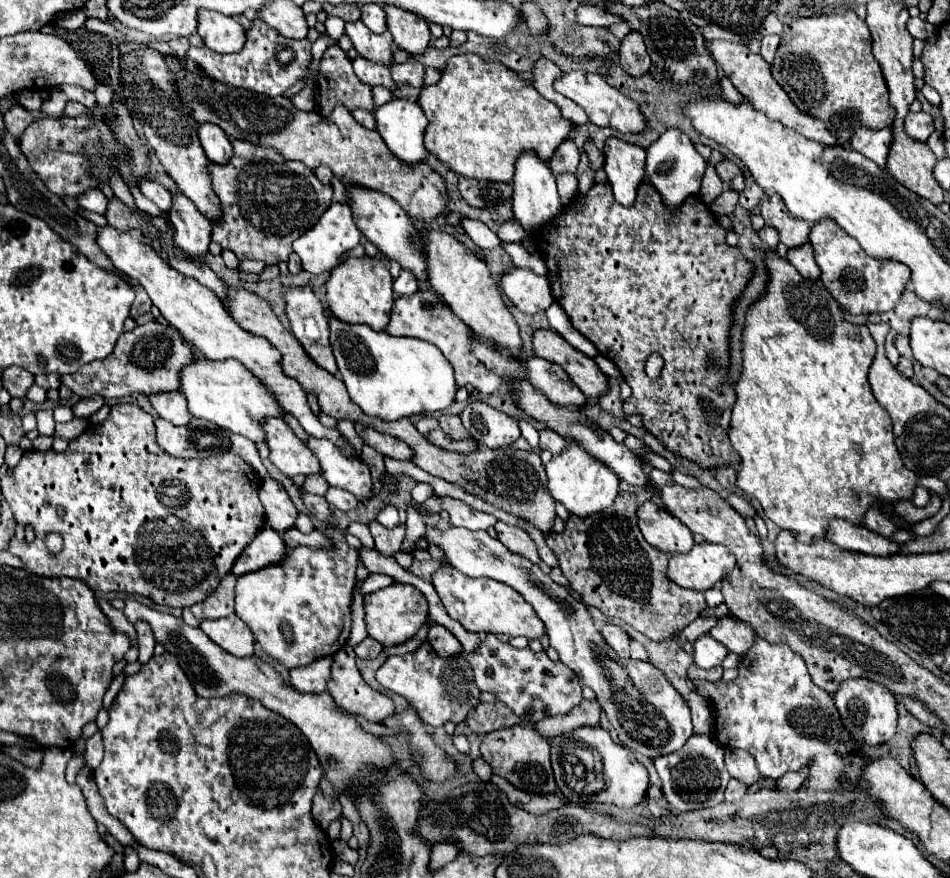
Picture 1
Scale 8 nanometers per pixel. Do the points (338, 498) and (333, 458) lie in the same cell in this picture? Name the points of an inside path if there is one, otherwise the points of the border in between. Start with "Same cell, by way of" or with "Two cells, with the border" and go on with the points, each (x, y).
Two cells, with the border (330, 487), (344, 489), (345, 491), (352, 493), (355, 497), (358, 497), (360, 502)

